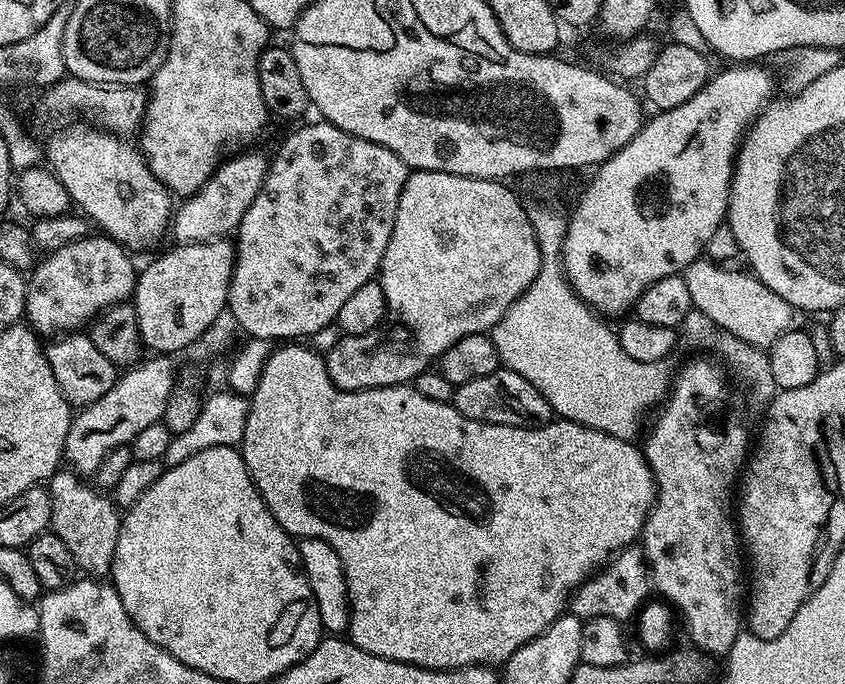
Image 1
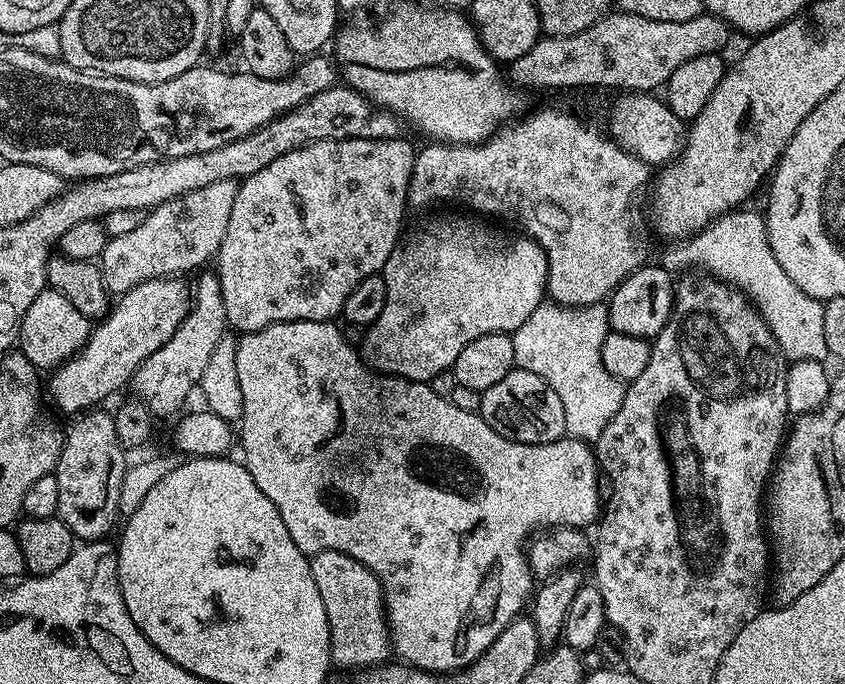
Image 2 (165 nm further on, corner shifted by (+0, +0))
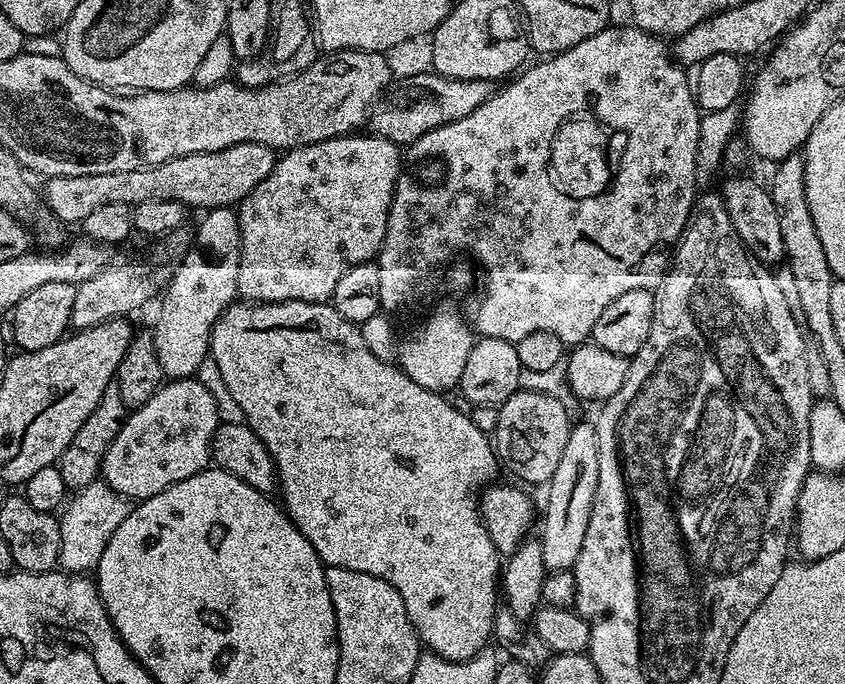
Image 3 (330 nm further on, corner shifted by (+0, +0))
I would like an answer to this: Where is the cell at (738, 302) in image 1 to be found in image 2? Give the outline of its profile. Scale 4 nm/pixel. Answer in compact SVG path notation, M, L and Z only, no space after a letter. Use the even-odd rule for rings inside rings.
M747 208L735 209L712 221L695 236L670 246L659 265L668 271L678 268L697 268L715 276L724 283L740 289L753 302L778 342L780 351L789 361L825 361L828 355L823 303L812 299L789 278L786 270L770 250L768 225L765 217Z

